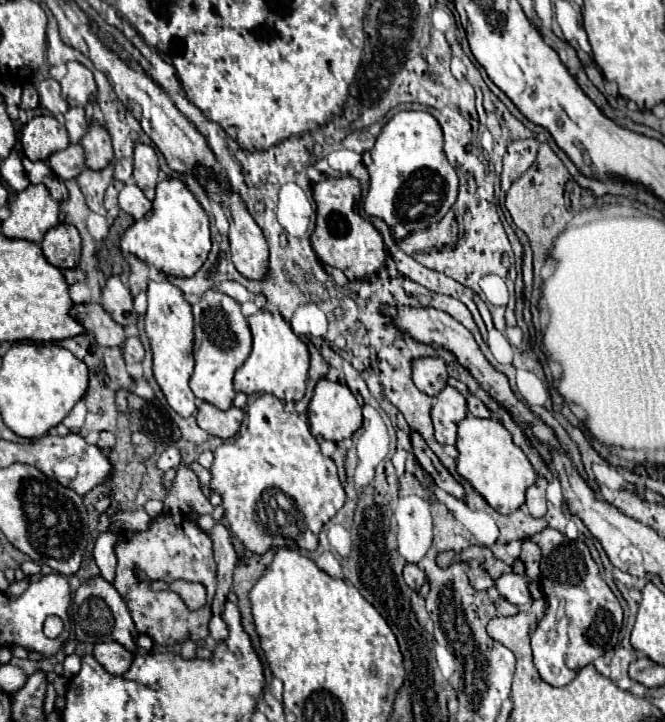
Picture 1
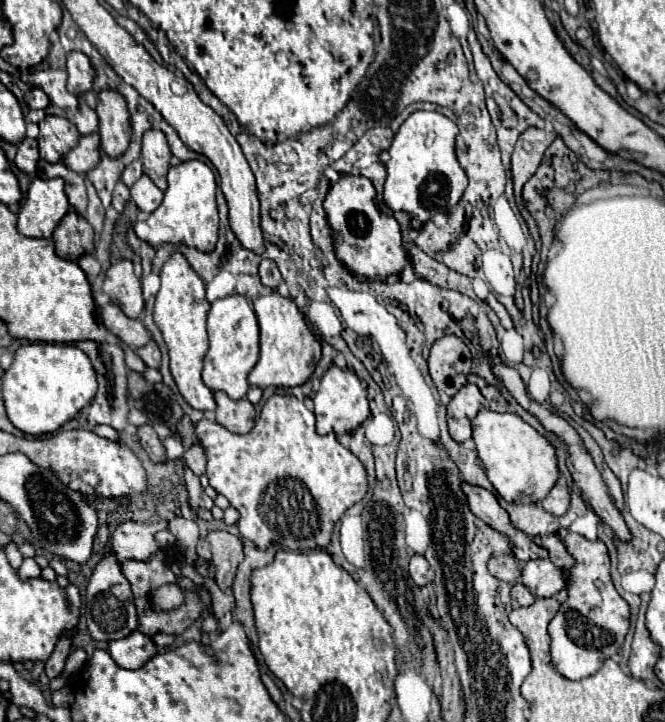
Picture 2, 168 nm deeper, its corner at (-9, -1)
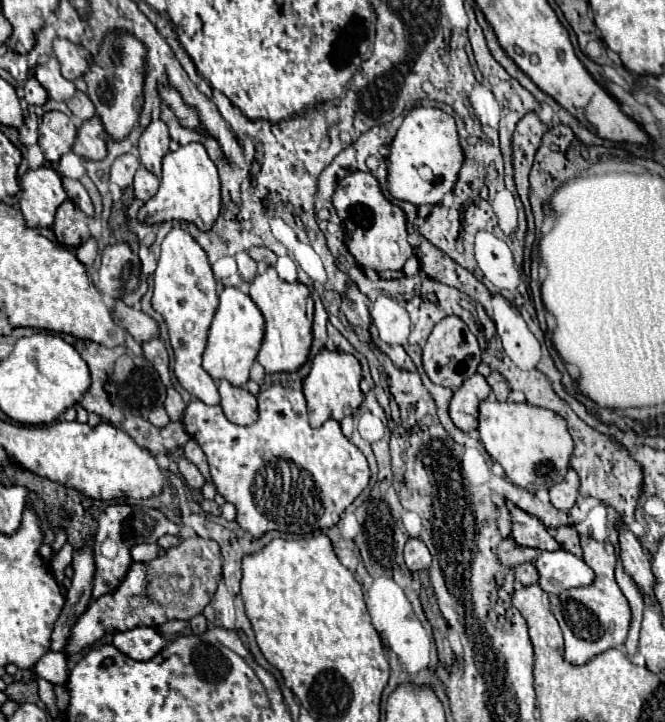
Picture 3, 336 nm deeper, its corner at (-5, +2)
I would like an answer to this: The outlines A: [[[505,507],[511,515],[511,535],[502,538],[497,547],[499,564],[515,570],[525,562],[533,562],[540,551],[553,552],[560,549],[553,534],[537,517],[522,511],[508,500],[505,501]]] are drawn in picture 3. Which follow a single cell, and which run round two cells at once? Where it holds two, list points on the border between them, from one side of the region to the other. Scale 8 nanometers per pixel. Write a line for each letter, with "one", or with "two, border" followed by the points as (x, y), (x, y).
A: two, border (510, 538), (520, 546), (528, 546), (540, 550)

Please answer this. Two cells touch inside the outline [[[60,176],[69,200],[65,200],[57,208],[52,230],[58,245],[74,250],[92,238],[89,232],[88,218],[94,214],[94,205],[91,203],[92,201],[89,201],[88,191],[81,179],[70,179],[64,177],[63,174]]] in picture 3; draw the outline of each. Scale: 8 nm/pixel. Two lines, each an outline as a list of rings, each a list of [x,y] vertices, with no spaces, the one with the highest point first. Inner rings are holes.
[[[60,174],[63,189],[67,192],[67,197],[69,200],[77,205],[78,209],[81,209],[87,217],[92,217],[94,214],[94,208],[92,201],[89,201],[89,195],[87,195],[86,186],[82,184],[82,180],[70,179],[69,177],[64,177]]]
[[[65,200],[57,208],[57,214],[52,225],[53,234],[58,245],[74,250],[79,245],[92,238],[88,227],[88,217],[70,200]]]

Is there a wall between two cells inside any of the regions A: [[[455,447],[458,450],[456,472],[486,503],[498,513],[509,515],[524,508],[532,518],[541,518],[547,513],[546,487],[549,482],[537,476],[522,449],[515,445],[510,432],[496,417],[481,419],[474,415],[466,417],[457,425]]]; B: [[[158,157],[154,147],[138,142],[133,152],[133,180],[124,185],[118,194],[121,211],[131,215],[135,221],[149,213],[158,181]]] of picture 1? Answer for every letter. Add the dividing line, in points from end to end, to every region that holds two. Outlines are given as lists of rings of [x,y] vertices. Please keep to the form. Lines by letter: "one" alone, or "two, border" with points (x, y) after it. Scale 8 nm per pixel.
A: two, border (537, 476), (536, 480), (525, 491), (524, 507)
B: two, border (132, 180), (142, 191), (151, 202)

